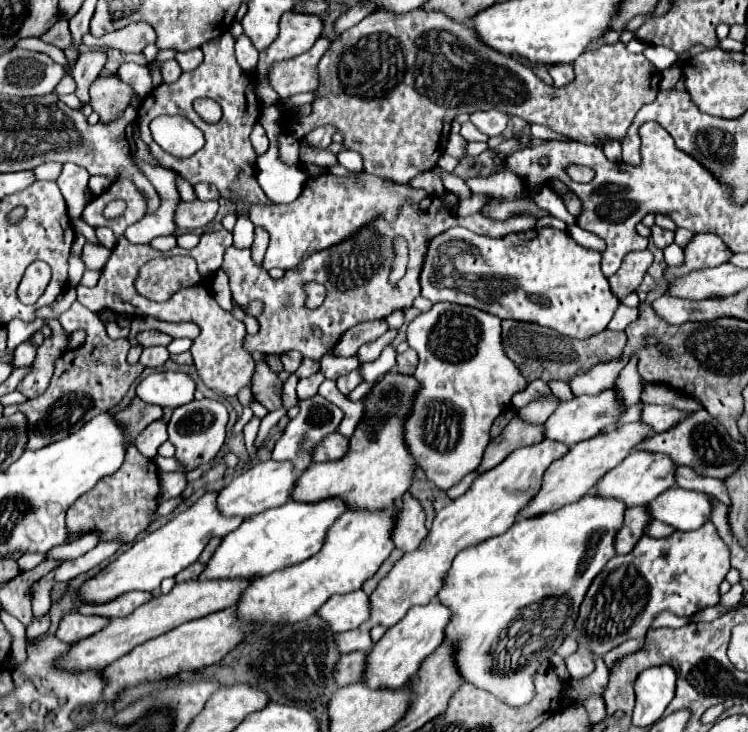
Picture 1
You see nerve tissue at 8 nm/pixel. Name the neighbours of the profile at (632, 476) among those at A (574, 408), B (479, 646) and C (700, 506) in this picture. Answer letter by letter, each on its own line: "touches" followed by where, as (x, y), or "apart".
A: apart
B: touches (610, 498)
C: touches (659, 494)

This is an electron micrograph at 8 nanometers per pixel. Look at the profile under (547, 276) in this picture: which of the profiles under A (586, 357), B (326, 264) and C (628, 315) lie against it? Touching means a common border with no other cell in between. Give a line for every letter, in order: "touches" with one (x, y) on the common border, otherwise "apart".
A: touches (553, 328)
B: touches (469, 230)
C: touches (613, 314)

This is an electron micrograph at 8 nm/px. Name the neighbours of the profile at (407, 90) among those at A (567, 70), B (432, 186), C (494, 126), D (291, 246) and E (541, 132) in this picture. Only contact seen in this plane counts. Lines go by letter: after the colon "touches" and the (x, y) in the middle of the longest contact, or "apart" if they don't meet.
A: touches (570, 82)
B: touches (420, 173)
C: touches (490, 109)
D: touches (386, 178)
E: touches (551, 130)

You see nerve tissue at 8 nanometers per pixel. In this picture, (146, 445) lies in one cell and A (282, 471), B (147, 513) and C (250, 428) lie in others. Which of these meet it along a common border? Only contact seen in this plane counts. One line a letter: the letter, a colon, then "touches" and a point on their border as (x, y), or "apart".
A: apart
B: touches (139, 451)
C: apart

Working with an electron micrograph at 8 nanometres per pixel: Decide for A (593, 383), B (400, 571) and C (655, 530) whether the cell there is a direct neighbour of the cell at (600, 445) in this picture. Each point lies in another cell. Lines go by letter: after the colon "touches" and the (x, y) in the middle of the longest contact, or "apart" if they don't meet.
A: apart
B: touches (540, 483)
C: apart

